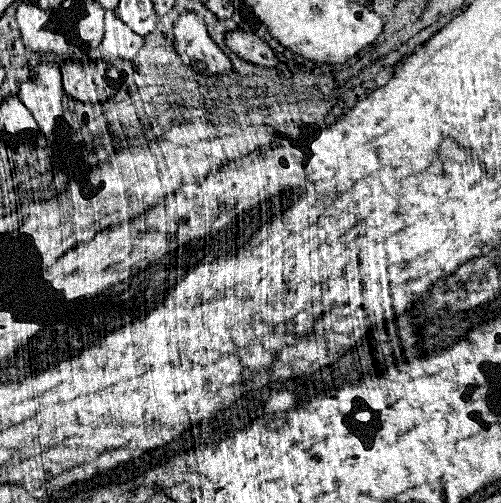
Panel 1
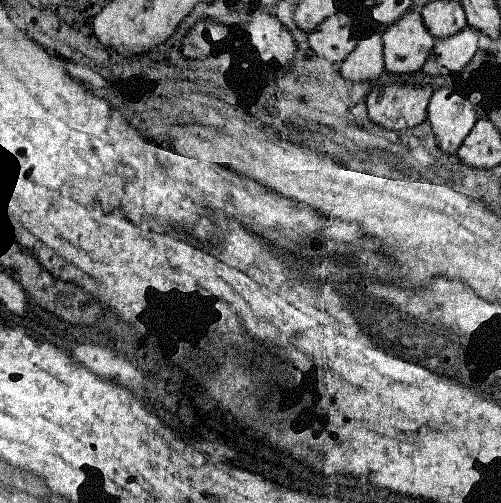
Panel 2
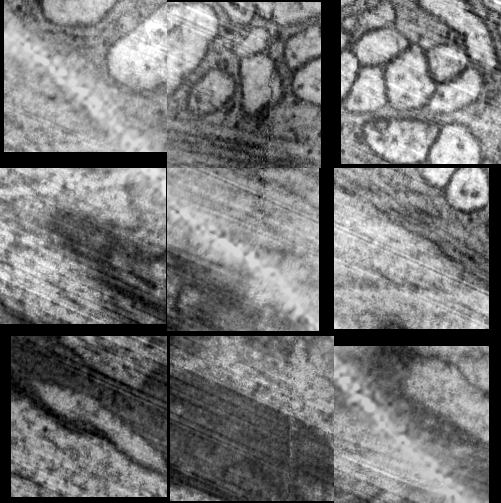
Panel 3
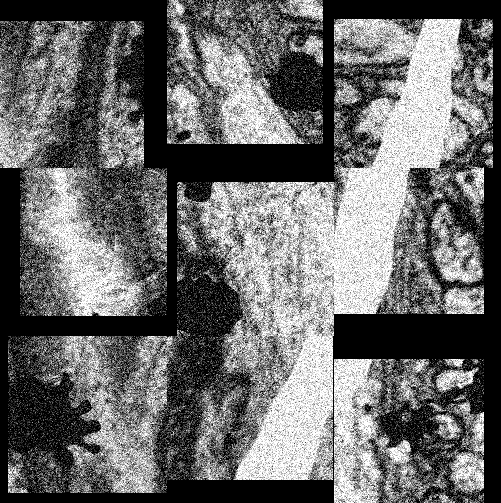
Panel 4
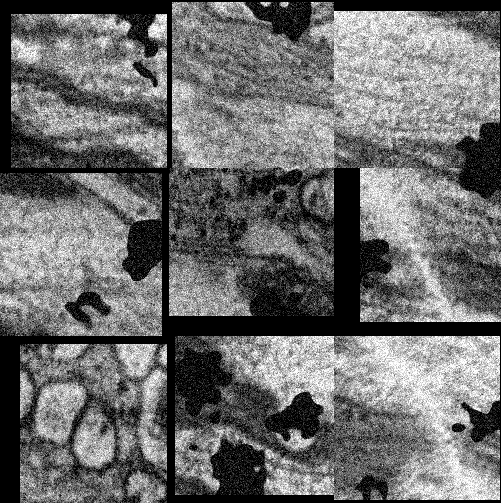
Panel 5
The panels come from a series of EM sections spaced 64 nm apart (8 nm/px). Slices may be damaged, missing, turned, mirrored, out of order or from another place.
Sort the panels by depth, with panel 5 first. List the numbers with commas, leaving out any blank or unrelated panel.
5, 4, 3, 2, 1

